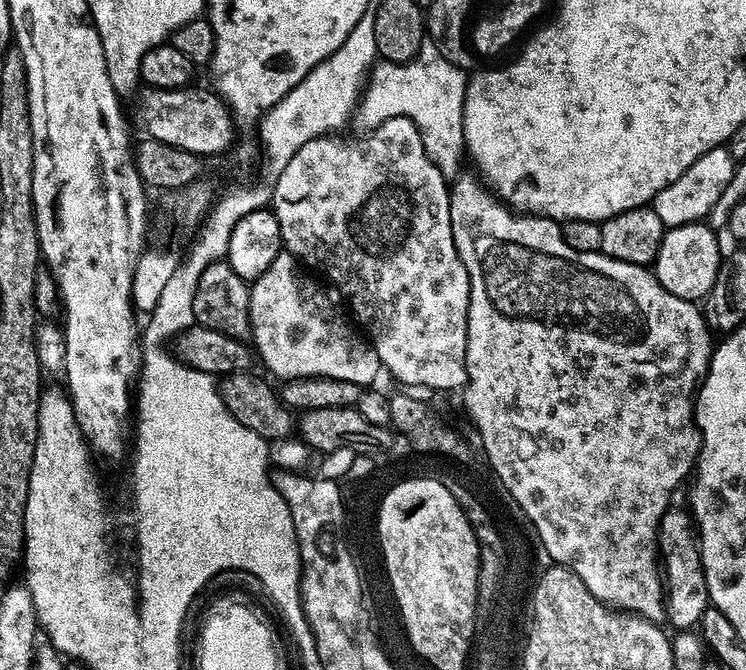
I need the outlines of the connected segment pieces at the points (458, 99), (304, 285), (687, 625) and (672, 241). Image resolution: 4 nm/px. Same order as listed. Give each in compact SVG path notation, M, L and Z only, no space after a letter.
M432 46L406 64L380 62L373 67L356 105L354 124L360 130L377 128L390 118L405 116L418 126L426 154L440 168L445 178L461 175L460 159L465 159L464 146L464 89L465 73L454 66Z
M282 250L266 272L262 273L258 279L251 281L252 334L250 340L258 353L259 363L261 360L274 375L280 376L281 381L325 376L331 380L345 380L361 386L375 385L372 383L375 382L376 375L381 375L382 365L371 343L354 327L349 313L341 307L337 297L323 283L320 285L318 281L311 280L308 276L300 277L300 268L302 269L301 261L297 260L291 252Z
M669 510L664 513L658 529L658 552L662 557L662 583L666 593L664 610L667 623L672 623L673 629L676 630L695 629L704 611L710 607L710 601L700 561L698 533L687 511Z
M704 222L667 229L654 261L656 281L678 298L693 302L703 301L718 278L722 261L720 240L716 236L719 235Z

